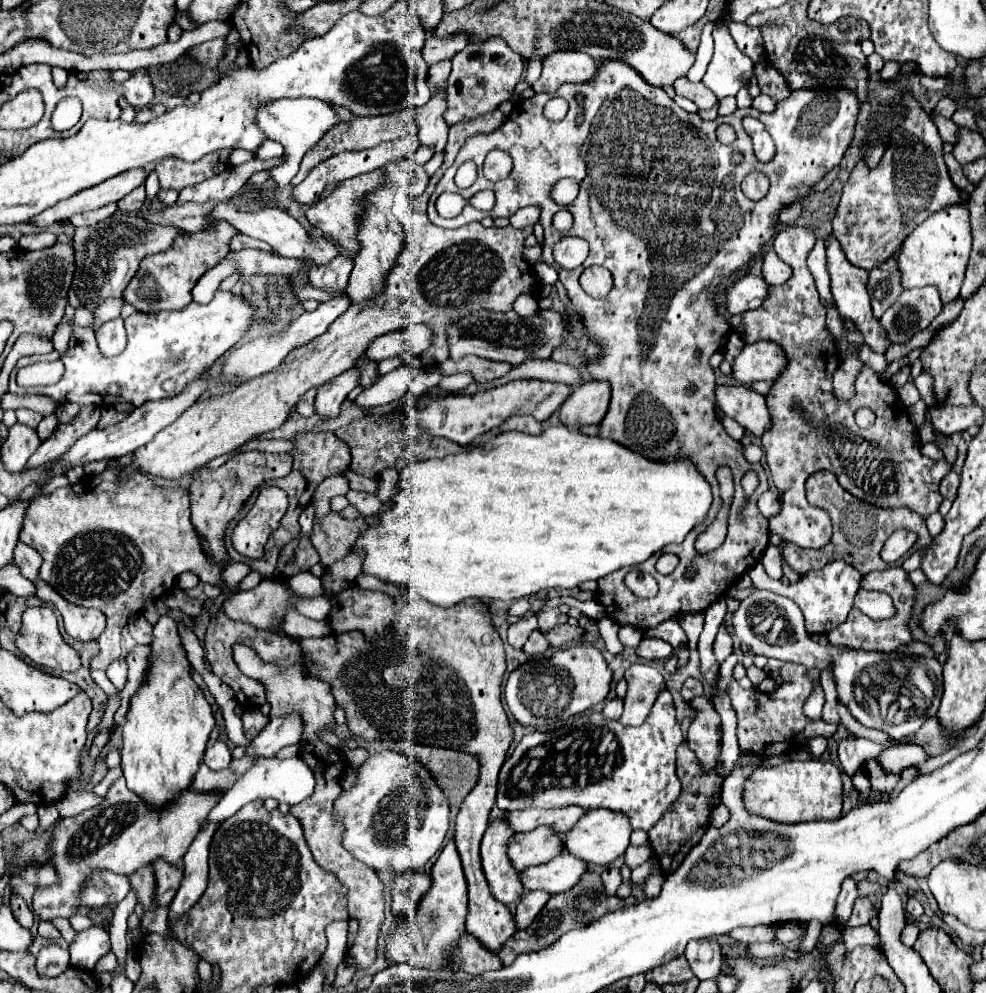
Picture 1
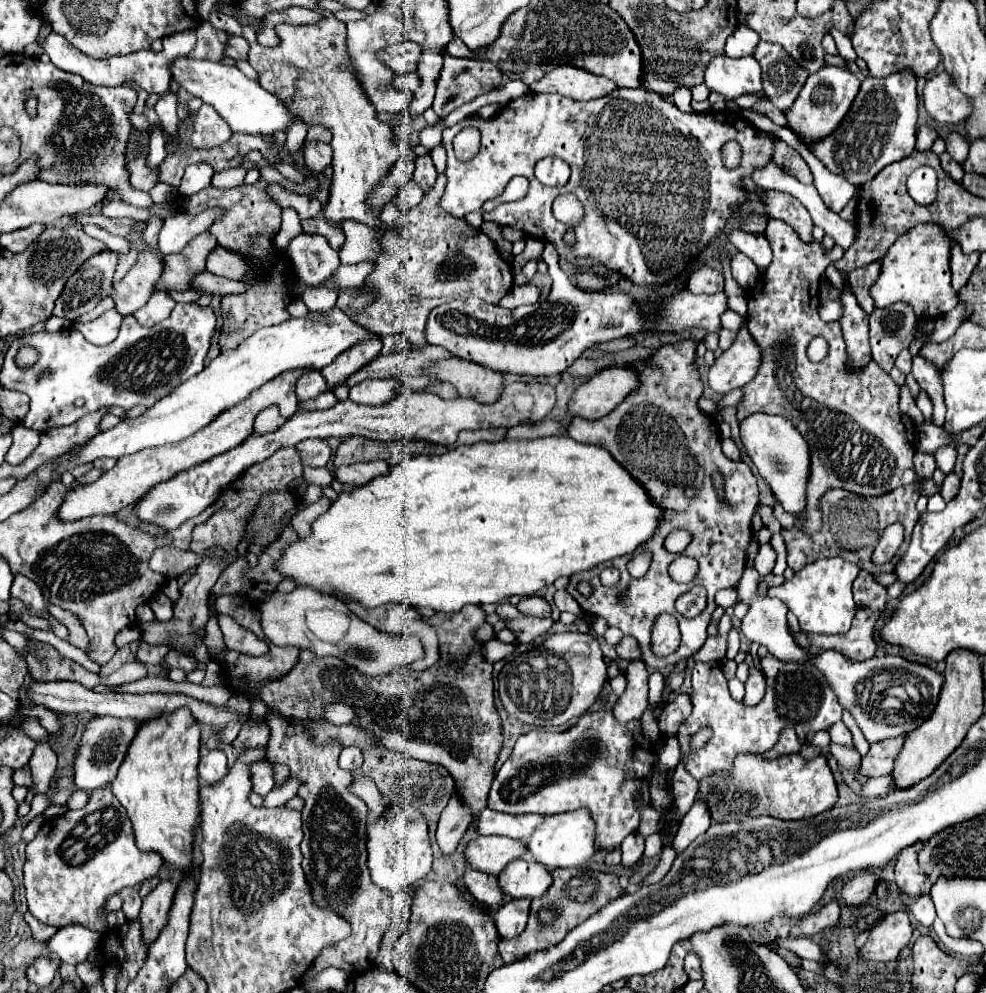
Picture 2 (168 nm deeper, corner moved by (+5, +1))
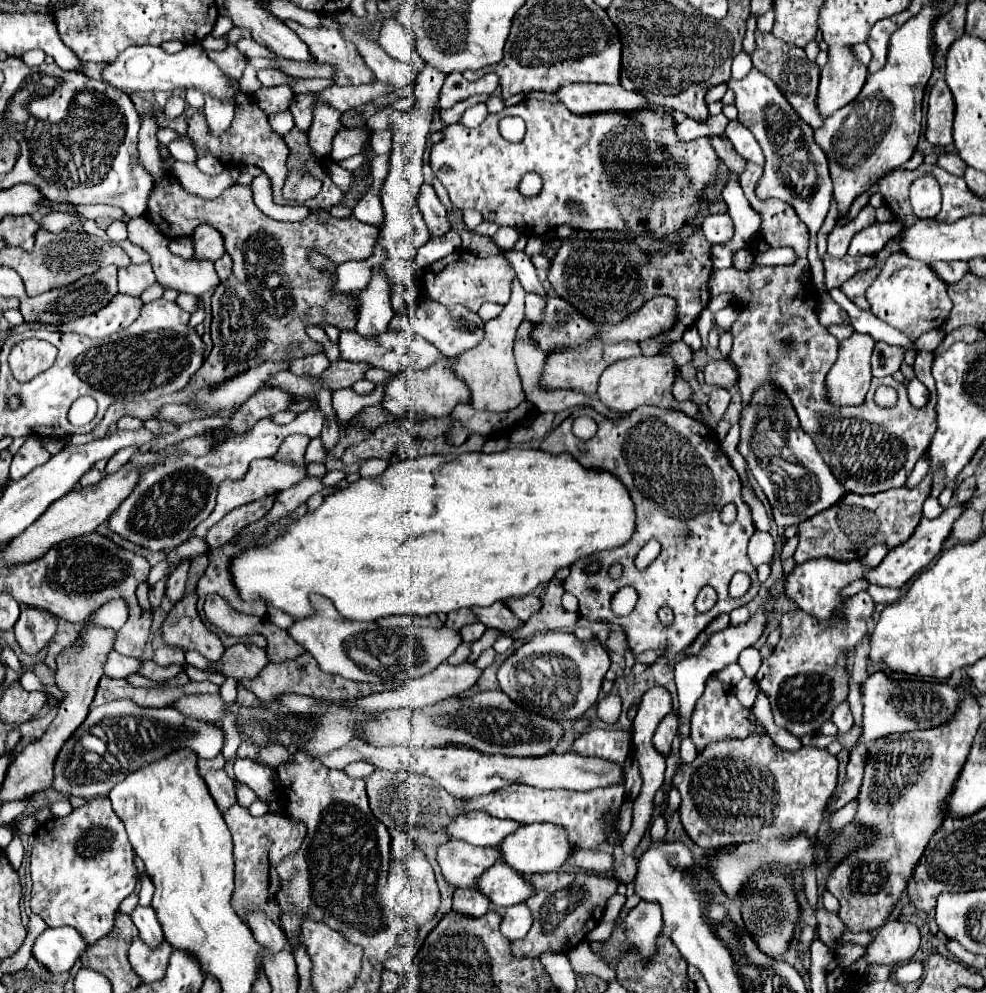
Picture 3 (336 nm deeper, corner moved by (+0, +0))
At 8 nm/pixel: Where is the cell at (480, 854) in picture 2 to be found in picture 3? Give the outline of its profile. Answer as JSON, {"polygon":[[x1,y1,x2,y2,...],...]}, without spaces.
{"polygon":[[450,839,438,847,436,859,446,883,454,887,468,887,478,873,484,873,488,865,496,863,496,847,472,847,464,841]]}

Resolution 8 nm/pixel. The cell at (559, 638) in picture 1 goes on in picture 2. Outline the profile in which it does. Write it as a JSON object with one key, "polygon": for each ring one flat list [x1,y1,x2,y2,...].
{"polygon":[[509,602,497,606,497,614,509,622,509,630,515,632,515,636,517,636,517,640,521,644,533,644,543,634,547,634,547,630,555,622,553,618,529,618,529,616,523,616]]}

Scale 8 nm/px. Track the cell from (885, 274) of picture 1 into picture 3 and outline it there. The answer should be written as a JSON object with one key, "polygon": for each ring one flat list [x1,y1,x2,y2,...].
{"polygon":[[870,267,870,269,866,269,866,271,860,271,860,273,856,273,856,277,848,279,848,281,840,287,840,291,842,291,852,303,856,303,860,309,868,309,868,301,866,301,864,293,866,293,866,289,872,285,872,281,876,279,878,273,880,273,878,267]]}

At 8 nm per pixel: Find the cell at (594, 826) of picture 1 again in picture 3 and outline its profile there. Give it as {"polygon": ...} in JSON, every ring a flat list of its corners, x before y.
{"polygon":[[532,823,532,825,520,825,520,829,510,833,498,845,498,851,500,851,502,863,512,867,522,877,530,877,534,873,560,871,562,865,570,859,572,847,568,845,568,837,566,833,562,833,562,829,556,829,554,825,544,825,544,823]]}

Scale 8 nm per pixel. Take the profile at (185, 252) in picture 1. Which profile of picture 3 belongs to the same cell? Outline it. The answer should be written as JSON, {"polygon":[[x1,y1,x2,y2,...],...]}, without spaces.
{"polygon":[[206,223,198,225,192,237,194,237,194,249,196,249,194,255,196,257,218,261,226,253,226,249,224,249,224,237,212,225,206,225]]}

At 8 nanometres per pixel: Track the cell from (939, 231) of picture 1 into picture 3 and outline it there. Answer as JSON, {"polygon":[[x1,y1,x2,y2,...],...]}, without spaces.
{"polygon":[[892,253,886,259,876,281,868,287,866,299,870,303,870,311,878,319,900,329,902,333,912,337,912,341,916,341,926,331,942,327,952,309,944,281,940,281,940,277,936,277,936,273,932,273,928,265,912,261,910,257,904,257,904,253]]}

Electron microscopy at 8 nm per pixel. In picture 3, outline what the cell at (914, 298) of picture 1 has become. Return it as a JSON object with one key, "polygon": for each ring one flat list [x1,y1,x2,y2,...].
{"polygon":[[876,343,872,353,872,377,886,377,900,369,904,361,904,353,900,349,888,347,884,343]]}

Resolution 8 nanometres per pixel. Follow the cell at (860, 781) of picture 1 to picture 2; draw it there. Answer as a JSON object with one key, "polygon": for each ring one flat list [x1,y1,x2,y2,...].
{"polygon":[[831,744,831,754,845,770,849,770,849,764,853,764,853,770,857,770,861,764,861,754,855,748,843,748,837,744]]}

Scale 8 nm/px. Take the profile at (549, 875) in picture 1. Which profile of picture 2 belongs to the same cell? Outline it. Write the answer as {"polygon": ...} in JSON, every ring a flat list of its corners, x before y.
{"polygon":[[513,860,505,872,499,874,501,888,511,898,539,898,551,886,551,872,533,860]]}

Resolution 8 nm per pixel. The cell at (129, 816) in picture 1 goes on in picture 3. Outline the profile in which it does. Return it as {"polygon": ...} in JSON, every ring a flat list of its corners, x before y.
{"polygon":[[108,797,92,799,68,817,50,819,38,827,30,855,30,877,30,909,40,915,48,927,74,927,86,945,94,945,112,931,120,903,136,887,138,869,126,829,116,817]]}

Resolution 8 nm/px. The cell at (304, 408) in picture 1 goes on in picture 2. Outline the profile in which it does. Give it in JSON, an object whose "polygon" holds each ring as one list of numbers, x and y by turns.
{"polygon":[[313,370,313,372,309,372,309,374,305,374,297,380,297,390,295,392,297,392,299,402,307,402,307,400,317,398,325,390,327,390,327,384,325,384,321,372]]}

